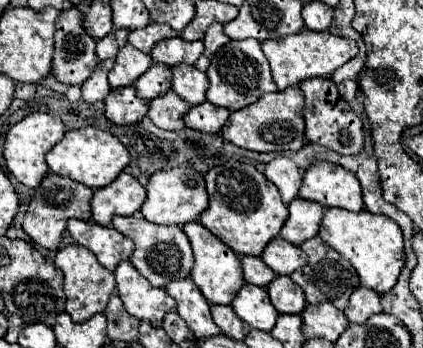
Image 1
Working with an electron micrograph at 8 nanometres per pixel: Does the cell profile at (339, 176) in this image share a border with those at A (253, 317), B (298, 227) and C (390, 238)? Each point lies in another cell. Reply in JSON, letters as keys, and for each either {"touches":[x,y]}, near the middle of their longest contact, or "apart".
{"A":"apart","B":{"touches":[312,201]},"C":{"touches":[344,208]}}

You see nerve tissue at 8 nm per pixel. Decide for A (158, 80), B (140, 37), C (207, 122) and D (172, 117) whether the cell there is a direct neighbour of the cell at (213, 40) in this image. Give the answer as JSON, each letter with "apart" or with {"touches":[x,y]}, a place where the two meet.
{"A":"apart","B":"apart","C":"apart","D":"apart"}

